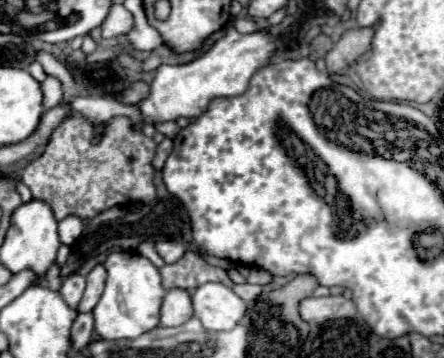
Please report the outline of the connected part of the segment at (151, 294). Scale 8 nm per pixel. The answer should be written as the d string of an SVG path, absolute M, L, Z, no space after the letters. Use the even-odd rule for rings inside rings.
M118 251L110 253L104 261L106 287L94 309L94 329L106 341L116 339L136 339L142 333L158 327L160 305L166 289L160 283L158 269L142 257L138 251Z

